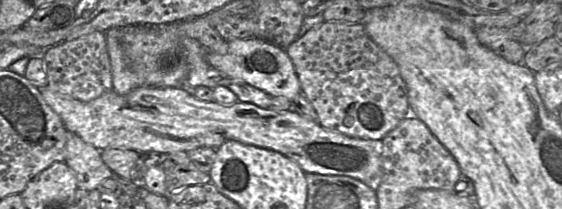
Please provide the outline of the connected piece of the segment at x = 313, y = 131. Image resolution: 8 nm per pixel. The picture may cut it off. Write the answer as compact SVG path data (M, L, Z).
M48 85L38 89L48 106L60 116L66 130L77 134L82 140L99 150L117 148L137 152L155 151L169 154L183 151L187 153L199 147L217 149L224 142L235 140L280 152L294 160L305 173L345 175L364 182L374 190L381 182L381 140L354 138L325 129L318 121L310 120L292 108L288 111L275 111L239 101L231 105L222 105L215 101L199 100L191 93L178 87L141 86L126 95L118 95L114 90L111 90L88 102L53 91Z

